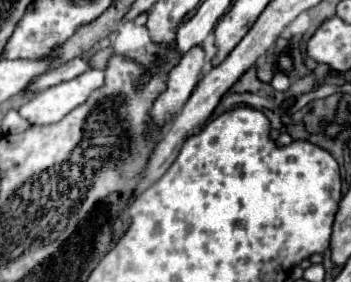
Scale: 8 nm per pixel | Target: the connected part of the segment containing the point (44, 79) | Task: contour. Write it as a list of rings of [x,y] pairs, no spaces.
[[[74,58],[70,62],[66,62],[64,66],[58,66],[54,70],[48,70],[46,74],[42,74],[40,78],[36,78],[32,84],[30,84],[30,90],[34,92],[40,92],[40,90],[46,90],[54,84],[60,84],[60,82],[66,82],[66,80],[72,80],[74,76],[80,76],[82,72],[86,72],[90,68],[88,60],[86,58]]]

